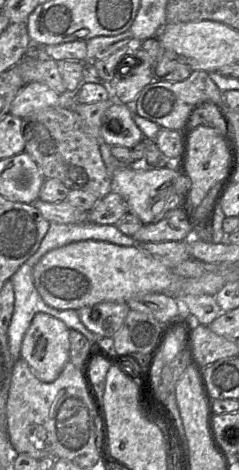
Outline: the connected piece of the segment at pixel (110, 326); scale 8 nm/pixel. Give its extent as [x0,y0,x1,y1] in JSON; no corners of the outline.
[77,302,131,338]

